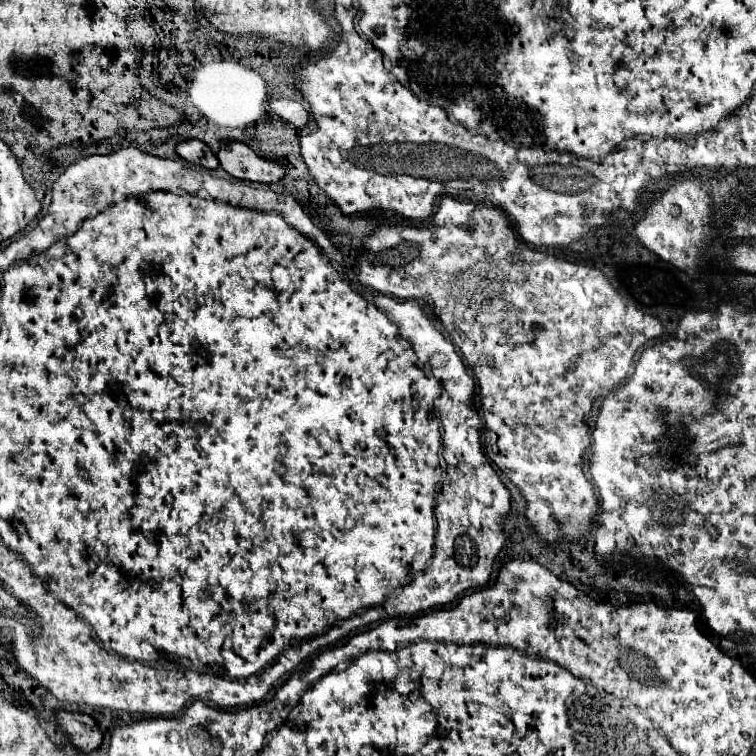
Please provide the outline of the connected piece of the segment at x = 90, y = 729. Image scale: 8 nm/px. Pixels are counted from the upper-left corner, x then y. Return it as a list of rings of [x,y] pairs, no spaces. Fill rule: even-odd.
[[[56,711],[56,725],[60,731],[64,731],[70,739],[70,743],[84,751],[96,751],[102,743],[102,733],[96,725],[96,721],[90,715],[84,713],[72,713],[72,711]]]

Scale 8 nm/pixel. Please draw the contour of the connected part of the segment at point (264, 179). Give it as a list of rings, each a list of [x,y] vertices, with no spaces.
[[[240,141],[224,143],[216,155],[222,169],[236,179],[258,181],[258,183],[278,183],[286,175],[284,165],[256,155],[248,145]]]

